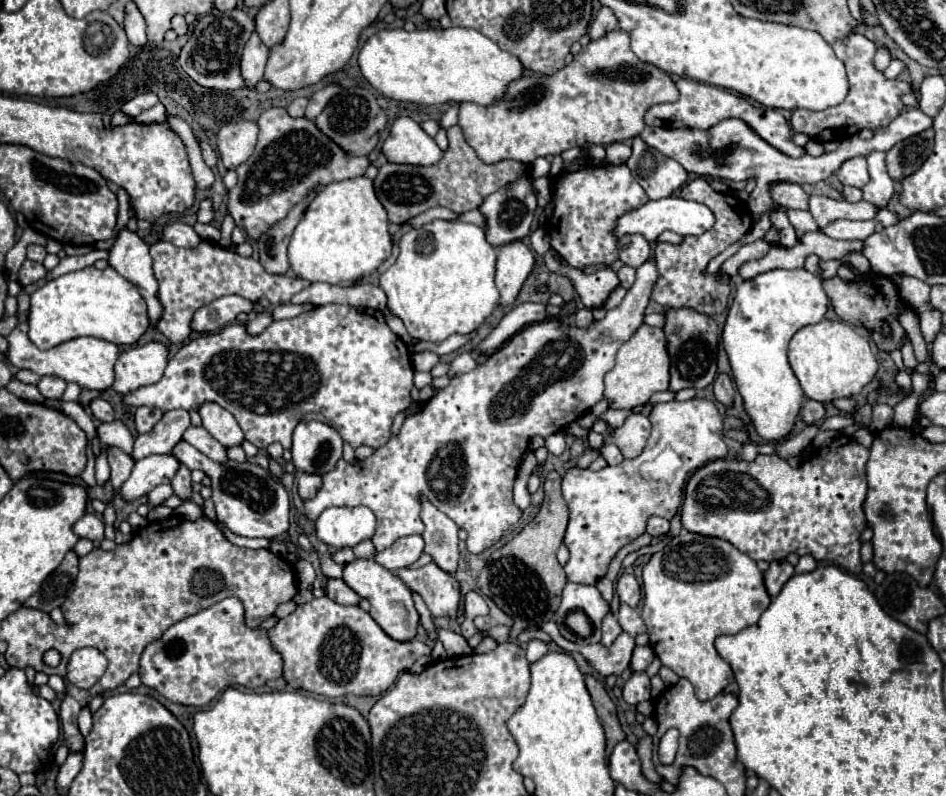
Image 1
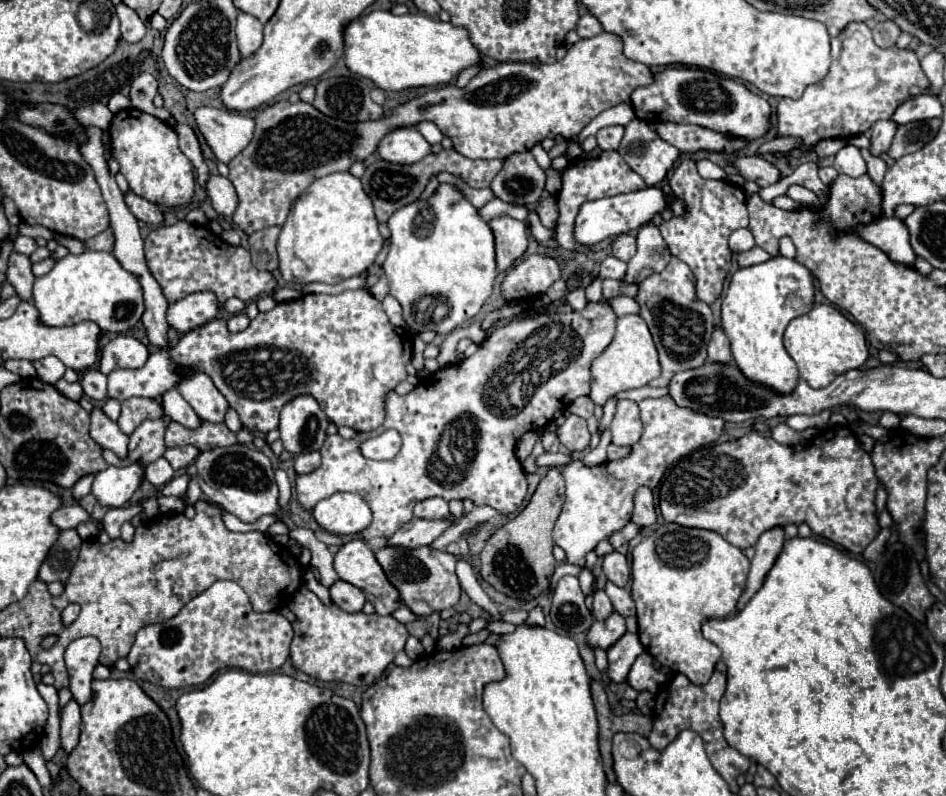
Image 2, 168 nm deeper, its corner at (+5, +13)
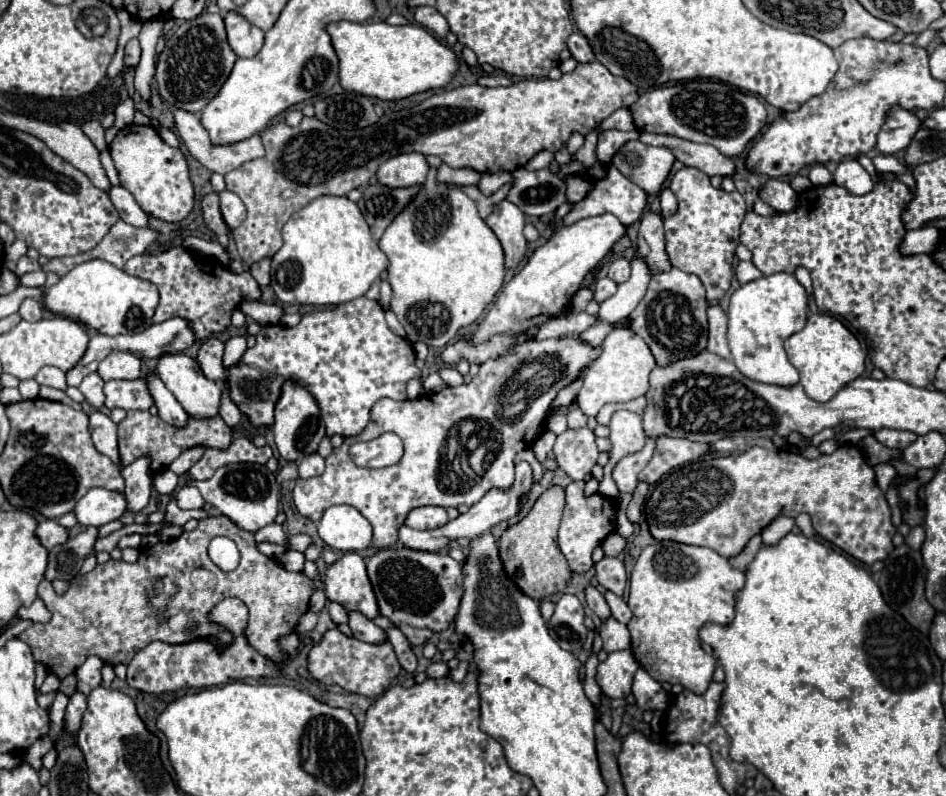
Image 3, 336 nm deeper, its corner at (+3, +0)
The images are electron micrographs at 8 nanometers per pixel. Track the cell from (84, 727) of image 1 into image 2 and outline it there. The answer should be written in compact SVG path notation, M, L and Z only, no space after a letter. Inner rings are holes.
M81 637L67 647L65 663L71 679L69 689L73 697L79 701L79 705L91 699L93 669L99 663L99 653L101 653L101 645L95 637Z

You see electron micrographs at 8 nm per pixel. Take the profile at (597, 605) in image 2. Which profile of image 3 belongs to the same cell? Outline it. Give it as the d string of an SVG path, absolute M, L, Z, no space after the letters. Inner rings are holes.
M589 586L589 588L585 590L585 598L587 598L587 606L597 614L597 618L599 618L599 620L607 620L607 618L611 616L609 606L607 606L607 602L605 602L603 594L601 594L601 592L597 592L593 586Z

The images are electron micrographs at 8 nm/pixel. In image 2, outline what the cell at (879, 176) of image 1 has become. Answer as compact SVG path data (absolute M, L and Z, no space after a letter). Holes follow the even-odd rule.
M887 119L887 121L877 121L871 127L871 153L873 155L881 155L889 149L893 137L897 131L897 123Z

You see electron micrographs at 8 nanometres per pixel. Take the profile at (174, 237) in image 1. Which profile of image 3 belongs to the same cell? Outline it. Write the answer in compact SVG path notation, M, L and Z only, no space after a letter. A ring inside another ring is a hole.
M113 186L109 192L109 198L115 210L119 212L121 220L129 222L131 226L149 226L149 214L145 214L141 206L137 206L135 198L123 186Z

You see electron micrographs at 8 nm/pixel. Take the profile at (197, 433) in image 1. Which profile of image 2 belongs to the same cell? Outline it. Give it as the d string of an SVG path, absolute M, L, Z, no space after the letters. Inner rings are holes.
M169 389L163 393L163 411L167 413L167 417L171 421L177 421L177 423L191 427L191 429L195 425L199 425L199 421L201 421L197 417L197 413L191 409L191 405L179 395L177 389Z

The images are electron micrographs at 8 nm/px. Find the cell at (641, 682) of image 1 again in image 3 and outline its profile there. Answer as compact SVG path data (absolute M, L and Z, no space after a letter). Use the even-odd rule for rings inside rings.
M639 668L635 674L633 696L641 710L665 710L669 700L669 694L663 690L663 686L653 680L643 668Z

